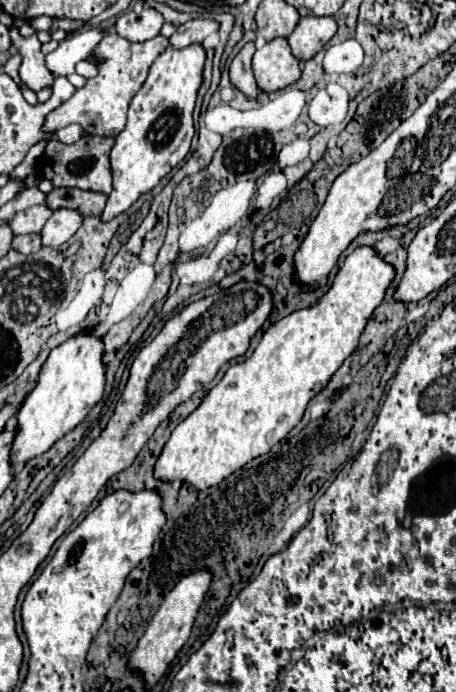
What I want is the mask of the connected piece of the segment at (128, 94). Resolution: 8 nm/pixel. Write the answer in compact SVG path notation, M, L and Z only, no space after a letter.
M114 32L104 36L104 40L100 40L100 44L96 46L96 52L90 54L100 60L100 64L96 66L98 76L88 78L82 88L78 88L64 104L60 104L60 108L52 110L46 116L42 124L44 132L56 132L68 124L80 124L88 134L94 136L118 136L126 126L126 112L130 100L142 88L152 62L166 48L168 40L164 36L156 36L146 42L128 42Z

